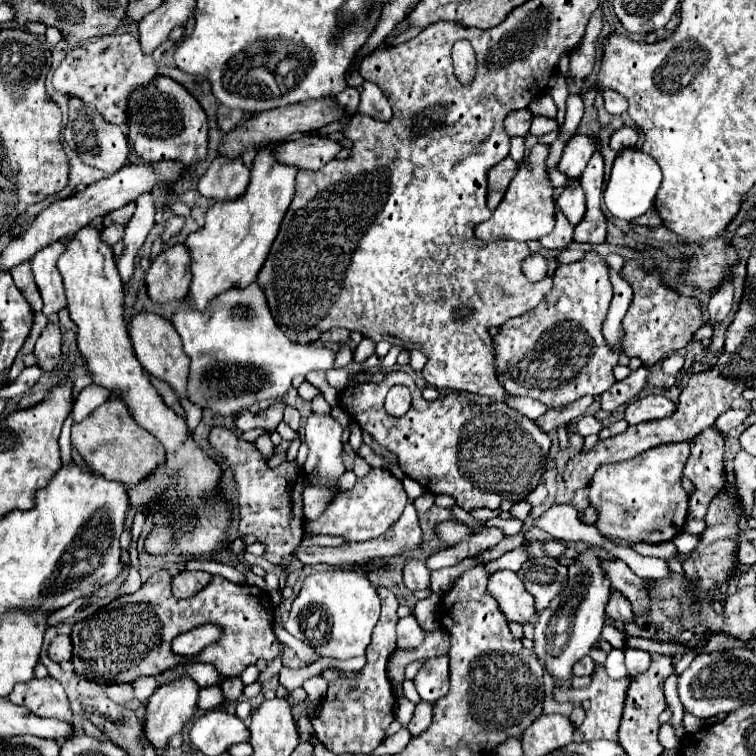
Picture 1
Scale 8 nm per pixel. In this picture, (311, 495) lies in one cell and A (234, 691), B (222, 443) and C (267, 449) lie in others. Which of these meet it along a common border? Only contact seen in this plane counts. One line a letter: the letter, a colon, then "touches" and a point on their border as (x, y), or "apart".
A: apart
B: touches (302, 510)
C: apart

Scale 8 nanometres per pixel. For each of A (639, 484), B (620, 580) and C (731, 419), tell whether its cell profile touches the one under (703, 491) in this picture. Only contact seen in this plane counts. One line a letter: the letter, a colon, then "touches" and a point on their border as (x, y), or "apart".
A: touches (687, 459)
B: apart
C: touches (718, 431)

